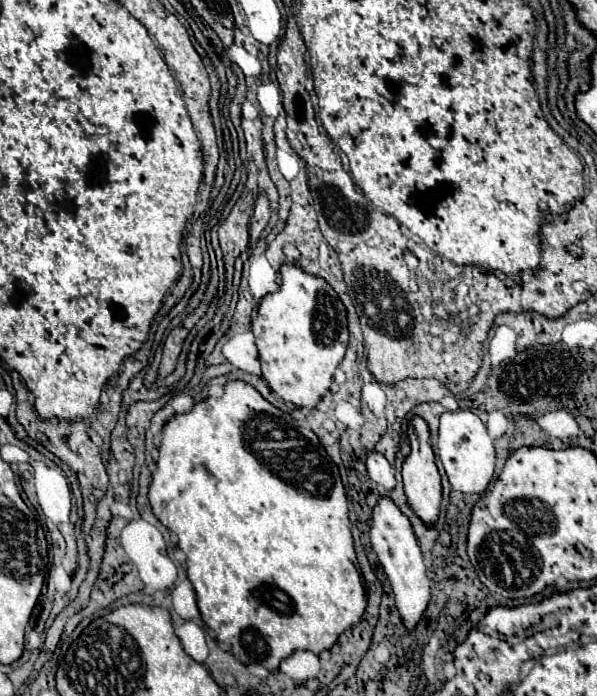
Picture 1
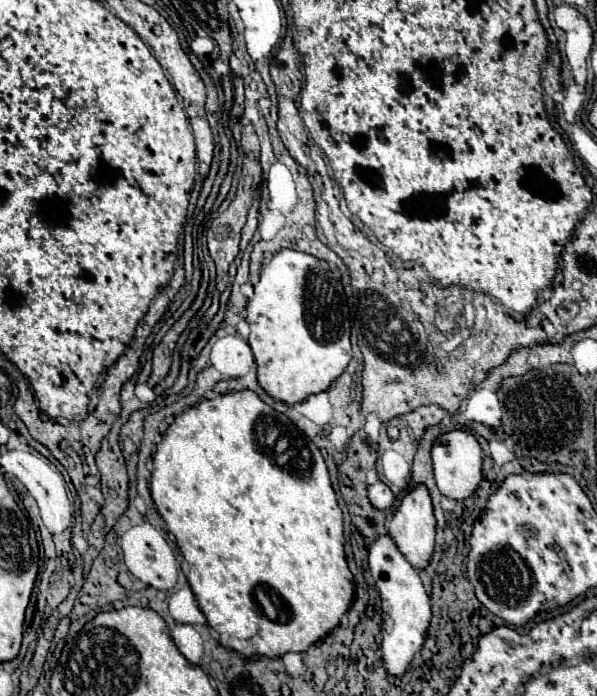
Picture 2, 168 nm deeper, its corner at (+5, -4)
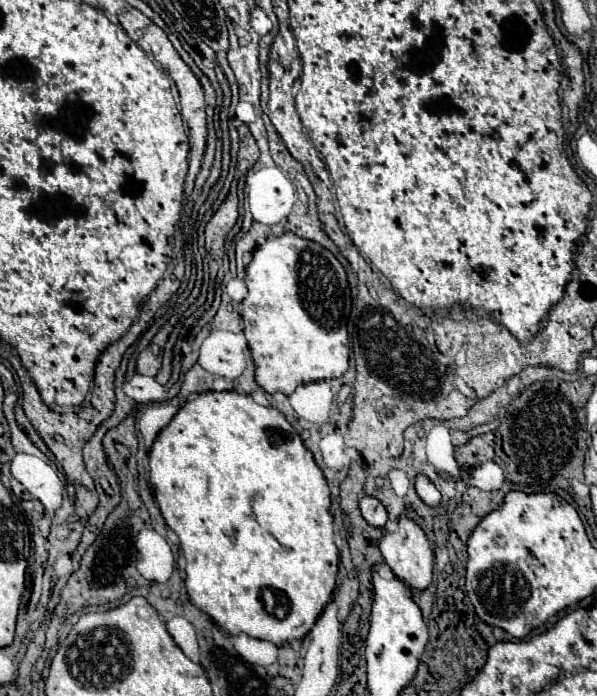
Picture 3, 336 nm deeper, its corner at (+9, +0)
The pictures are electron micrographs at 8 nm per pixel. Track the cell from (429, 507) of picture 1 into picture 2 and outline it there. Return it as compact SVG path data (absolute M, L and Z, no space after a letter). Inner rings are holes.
M419 485L415 491L409 491L403 497L401 507L395 511L393 519L387 525L387 535L395 541L397 549L403 553L403 557L407 557L407 561L415 569L425 569L429 565L435 547L435 515L433 515L431 497L423 485Z

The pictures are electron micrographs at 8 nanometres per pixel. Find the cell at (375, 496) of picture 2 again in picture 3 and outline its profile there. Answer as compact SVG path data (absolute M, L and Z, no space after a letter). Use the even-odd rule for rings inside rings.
M363 495L359 501L365 521L373 527L383 527L387 523L387 509L375 495Z

